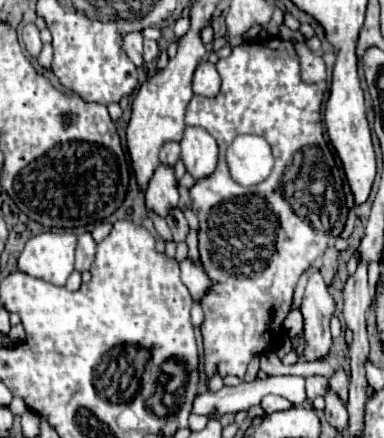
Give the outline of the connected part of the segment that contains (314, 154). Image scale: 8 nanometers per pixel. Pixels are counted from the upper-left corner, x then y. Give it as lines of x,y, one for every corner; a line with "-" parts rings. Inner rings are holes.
267,38
267,40
255,40
255,42
243,42
239,46
235,46
231,50
231,54
227,58
221,58
217,62
217,72
221,76
221,90
217,96
213,98
203,98
203,96
193,96
189,106
187,106
187,114
185,114
185,122
191,124
191,126
201,126
205,128
215,140
217,140
217,146
219,146
219,162
217,162
217,168
211,176
207,178
201,178
197,180
191,188
189,188
189,194
191,194
191,210
197,214
199,218
199,258
201,258
201,268
203,272
211,278
211,286
209,290
205,292
205,296
201,298
201,306
203,306
203,312
205,312
205,320
201,324
201,334
203,334
203,356
205,356
205,376
207,376
207,382
217,374
221,378
233,374
233,376
243,376
245,374
245,368
247,364
251,362
253,356
261,354
261,352
267,352
271,348
277,346
277,342
281,342
281,328
283,328
283,320
287,318
287,314
291,312
291,306
293,306
293,292
295,292
295,286
297,286
297,280
299,276
319,258
323,256
323,252
329,248
329,244
333,244
333,240
343,232
345,228
345,222
347,222
347,204
345,204
345,192
343,192
343,180
341,180
341,172
339,172
339,166
335,162
335,156
329,148
329,144
325,142
323,138
323,126
321,126
321,100
323,100
323,86
319,84
307,84
303,82
301,78
301,68
299,68
299,56
295,54
293,50
293,44
287,42
287,40
281,40
281,38
-
239,134
257,134
257,136
263,136
271,148
273,148
273,154
277,154
277,162
275,162
275,168
271,172
271,178
263,180
261,184
257,186
251,186
251,188
245,188
245,186
239,186
231,176
229,176
229,170
227,170
227,164
225,164
225,150
227,146
231,144
231,140
235,140

